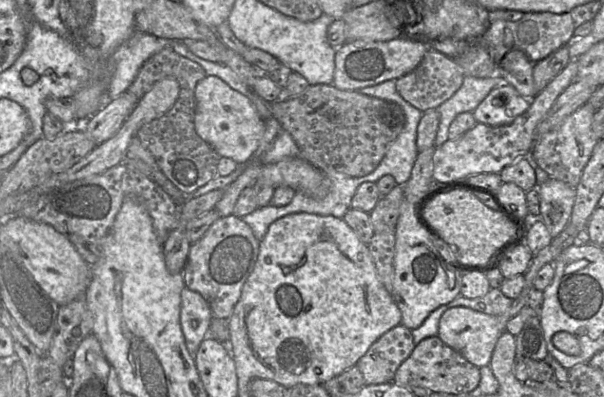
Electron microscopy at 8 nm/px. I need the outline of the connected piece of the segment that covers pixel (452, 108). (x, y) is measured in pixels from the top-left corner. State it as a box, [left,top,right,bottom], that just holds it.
[434,76,508,147]

